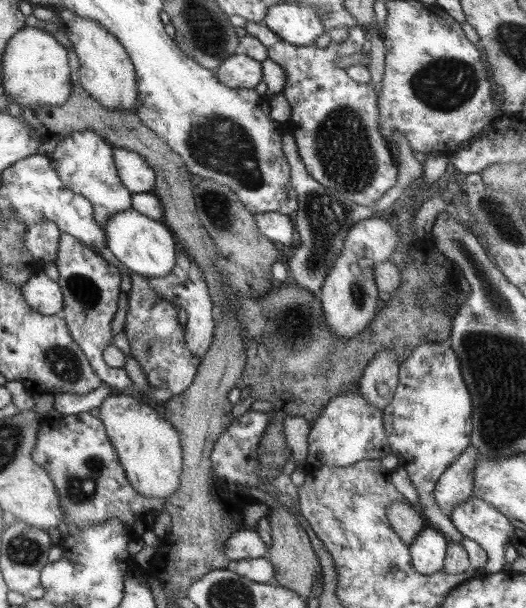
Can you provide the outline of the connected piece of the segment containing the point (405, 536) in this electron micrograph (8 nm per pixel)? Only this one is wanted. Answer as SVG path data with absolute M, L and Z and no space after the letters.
M393 502L387 508L387 518L393 530L408 547L413 544L413 540L427 526L427 522L419 514L415 505L408 502Z

